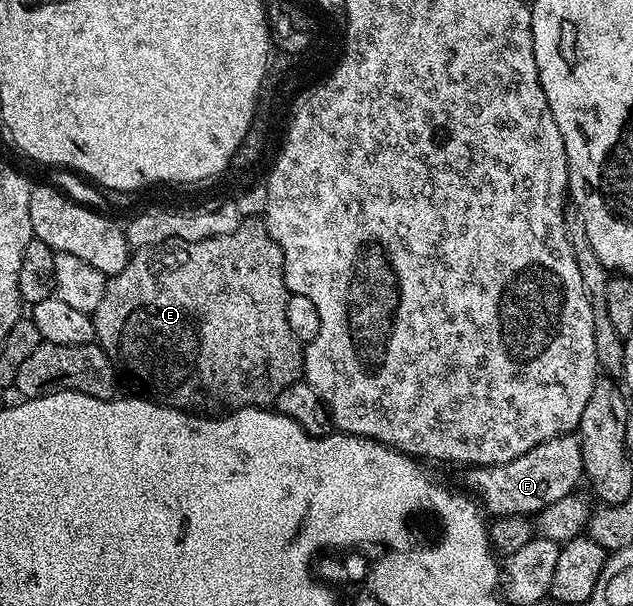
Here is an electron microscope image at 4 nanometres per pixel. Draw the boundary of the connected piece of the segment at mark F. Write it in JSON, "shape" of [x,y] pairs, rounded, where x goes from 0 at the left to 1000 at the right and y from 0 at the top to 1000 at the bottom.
{"shape":[[[910,713],[891,715],[864,731],[852,731],[852,738],[839,738],[839,744],[820,751],[820,757],[807,757],[799,767],[763,767],[742,772],[739,805],[750,815],[765,845],[780,855],[836,853],[856,847],[859,840],[870,837],[870,830],[907,812],[916,802],[912,799],[919,799],[923,777],[916,719]]]}

